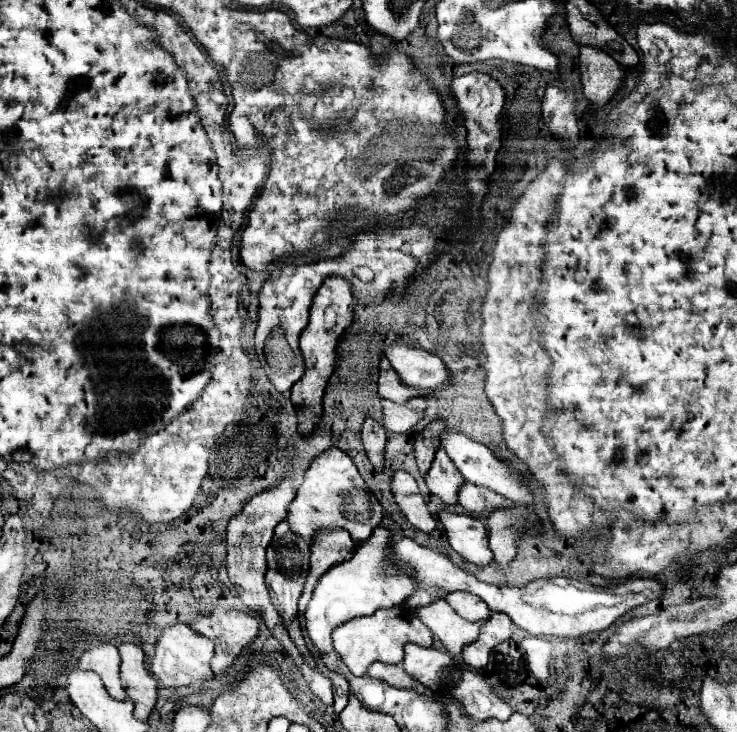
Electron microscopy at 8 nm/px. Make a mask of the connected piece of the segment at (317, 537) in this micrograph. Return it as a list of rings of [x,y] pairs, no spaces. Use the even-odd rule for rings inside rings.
[[[320,530],[314,534],[312,538],[312,546],[310,546],[310,572],[308,572],[308,578],[306,578],[306,586],[304,586],[304,592],[300,596],[300,624],[302,624],[302,630],[304,630],[304,610],[306,610],[306,604],[310,602],[310,596],[312,596],[312,590],[318,582],[318,578],[328,570],[332,568],[334,564],[340,564],[344,560],[348,560],[352,556],[352,550],[354,550],[354,540],[348,536],[346,530]]]

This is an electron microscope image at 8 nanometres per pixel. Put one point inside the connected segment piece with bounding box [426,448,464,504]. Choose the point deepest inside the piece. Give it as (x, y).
(443, 480)

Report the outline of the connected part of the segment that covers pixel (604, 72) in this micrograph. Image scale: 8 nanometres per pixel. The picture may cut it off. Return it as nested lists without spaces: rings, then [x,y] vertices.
[[[580,44],[580,80],[582,80],[582,90],[584,96],[602,106],[606,104],[616,88],[620,86],[620,80],[624,78],[622,66],[604,50],[594,48],[594,46],[584,46]]]

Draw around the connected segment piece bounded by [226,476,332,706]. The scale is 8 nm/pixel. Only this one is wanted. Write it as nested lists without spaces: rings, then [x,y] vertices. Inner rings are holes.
[[[284,476],[276,486],[270,486],[258,494],[254,494],[250,498],[250,502],[244,504],[242,512],[238,512],[230,522],[228,522],[228,536],[226,536],[226,544],[228,544],[228,556],[226,556],[226,568],[228,568],[228,576],[230,582],[238,588],[238,594],[242,598],[242,602],[258,612],[264,618],[264,624],[268,626],[268,630],[272,632],[274,638],[278,638],[284,646],[284,650],[294,658],[294,664],[300,668],[300,672],[306,676],[312,692],[324,702],[324,704],[332,704],[332,688],[330,688],[330,680],[320,672],[320,670],[312,670],[308,668],[308,664],[304,662],[302,654],[298,652],[298,648],[294,646],[294,642],[290,640],[278,612],[274,610],[270,596],[268,596],[268,588],[264,584],[264,572],[266,572],[266,546],[272,540],[272,532],[276,528],[276,524],[280,520],[286,518],[288,514],[288,504],[294,500],[296,496],[296,480],[290,476]]]

